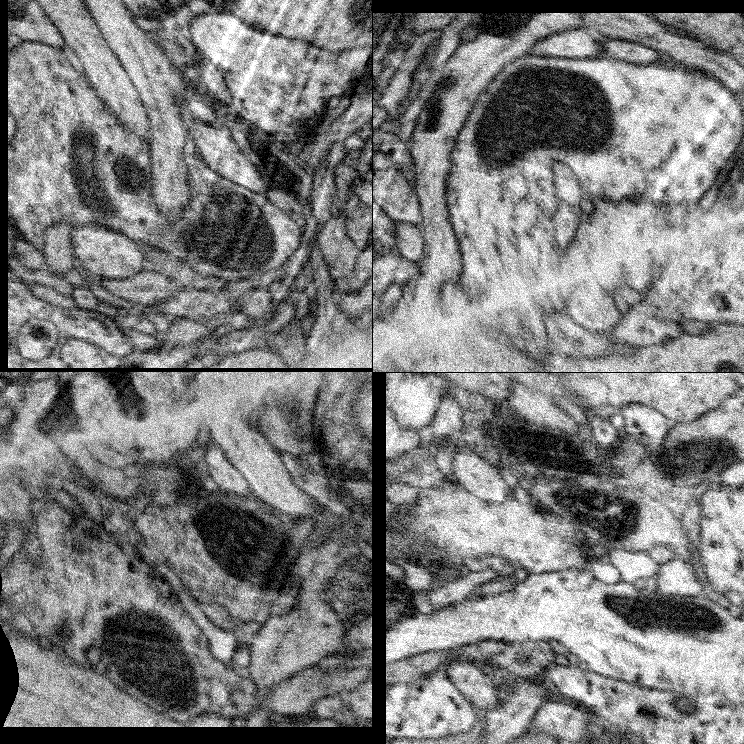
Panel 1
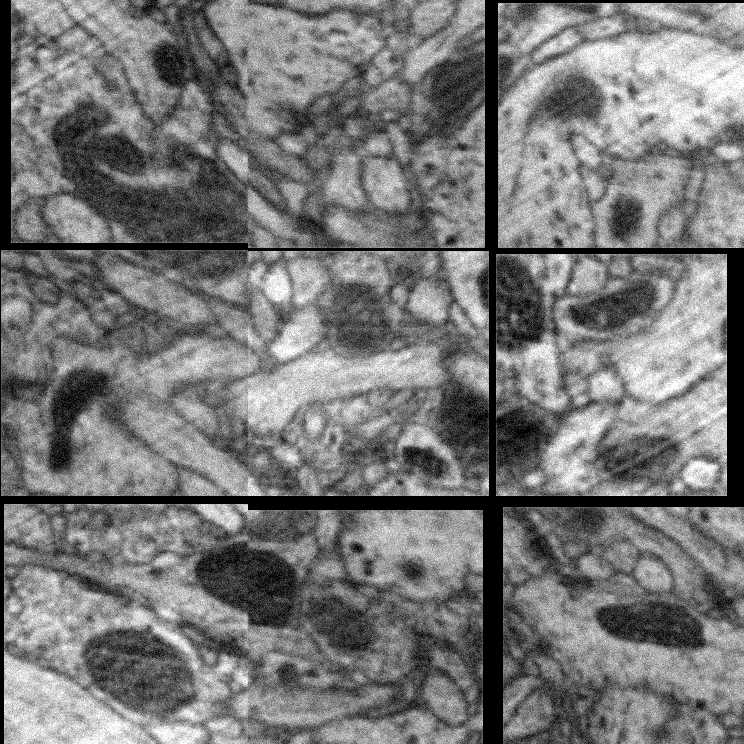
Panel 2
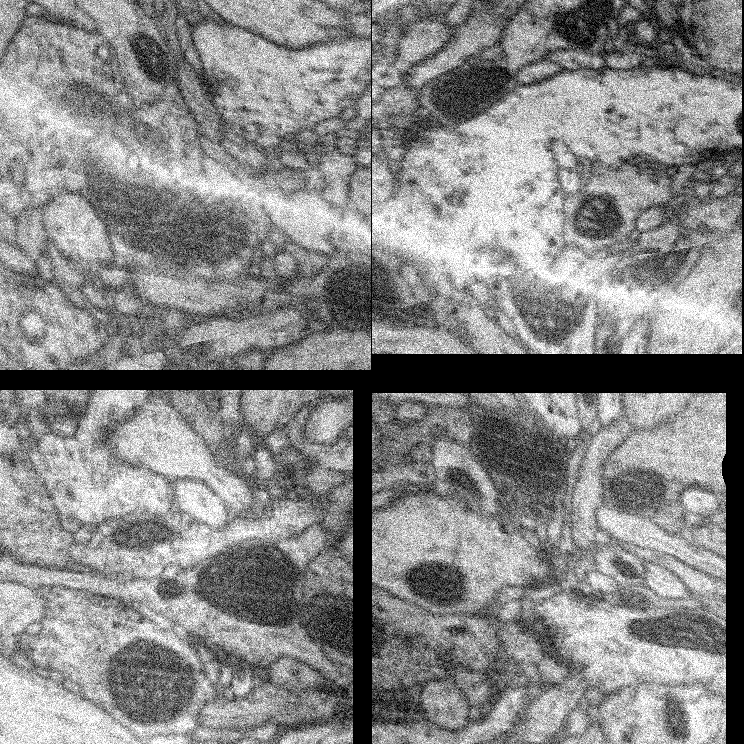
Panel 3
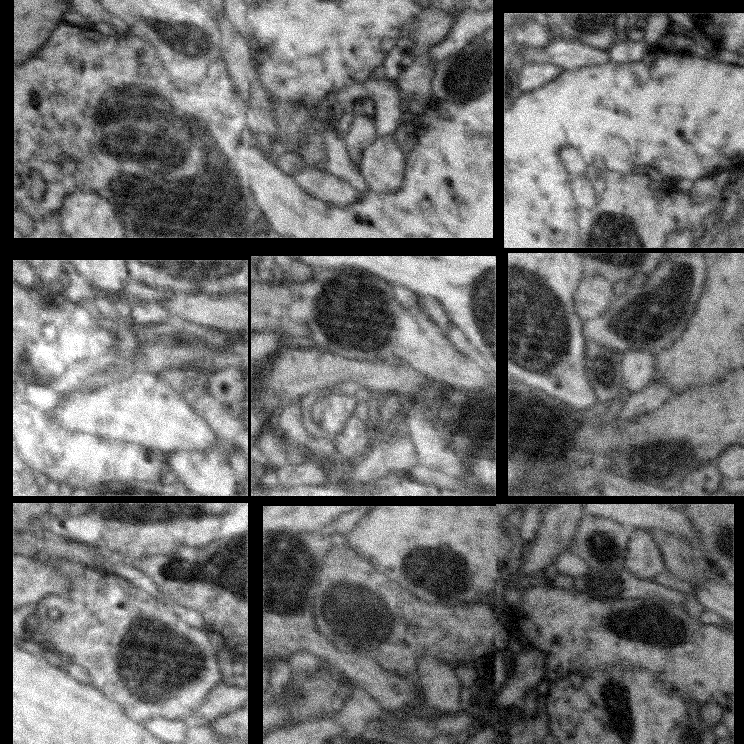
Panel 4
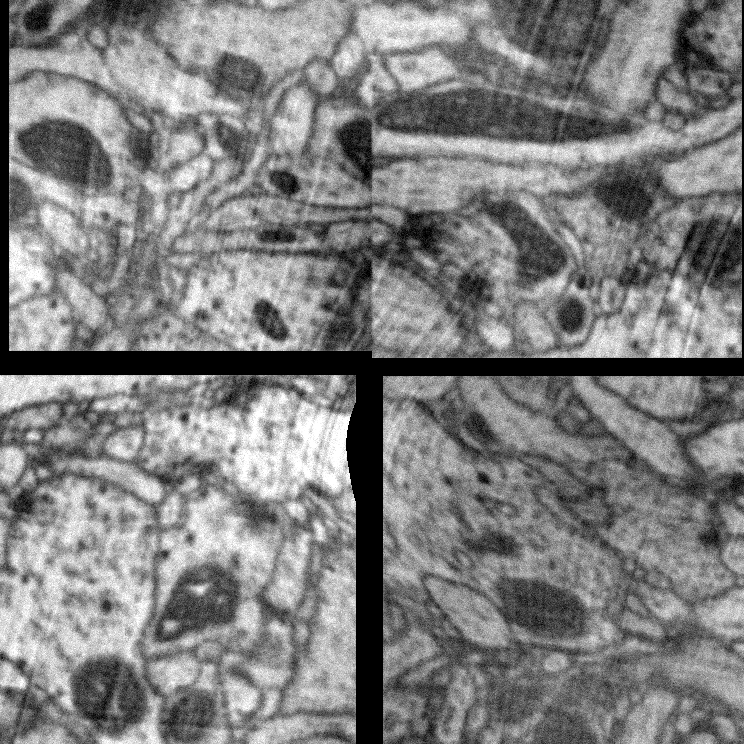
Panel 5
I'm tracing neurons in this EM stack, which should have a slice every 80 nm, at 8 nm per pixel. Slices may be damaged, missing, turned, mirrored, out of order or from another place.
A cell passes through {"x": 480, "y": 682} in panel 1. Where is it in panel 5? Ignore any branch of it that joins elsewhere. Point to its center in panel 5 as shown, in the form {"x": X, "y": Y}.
{"x": 69, "y": 231}

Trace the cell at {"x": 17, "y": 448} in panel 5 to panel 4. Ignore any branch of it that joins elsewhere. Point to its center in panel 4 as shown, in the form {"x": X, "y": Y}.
{"x": 386, "y": 95}

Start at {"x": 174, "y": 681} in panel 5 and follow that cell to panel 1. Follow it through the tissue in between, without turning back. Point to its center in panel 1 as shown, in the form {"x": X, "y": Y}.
{"x": 595, "y": 309}

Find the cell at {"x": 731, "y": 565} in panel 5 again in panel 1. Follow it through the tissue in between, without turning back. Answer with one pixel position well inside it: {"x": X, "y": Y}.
{"x": 388, "y": 188}

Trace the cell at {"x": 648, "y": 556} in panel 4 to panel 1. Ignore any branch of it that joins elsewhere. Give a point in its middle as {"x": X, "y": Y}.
{"x": 675, "y": 577}

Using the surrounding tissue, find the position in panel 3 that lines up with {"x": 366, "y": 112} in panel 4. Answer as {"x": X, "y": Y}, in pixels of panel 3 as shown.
{"x": 343, "y": 144}

